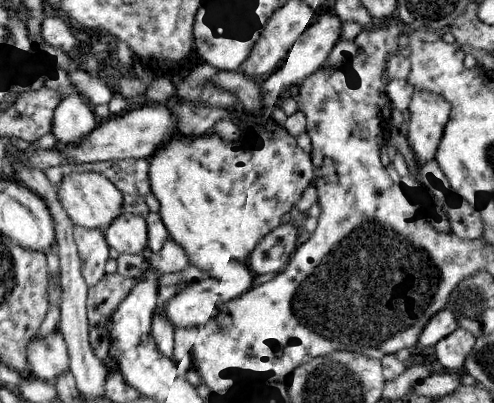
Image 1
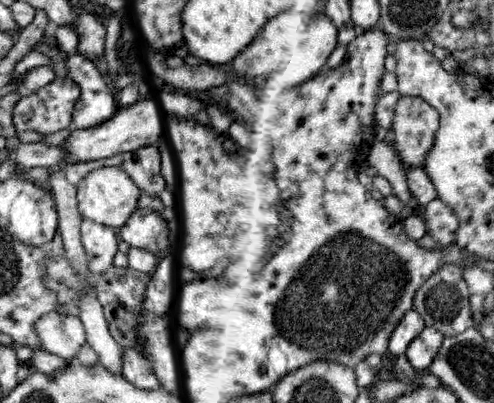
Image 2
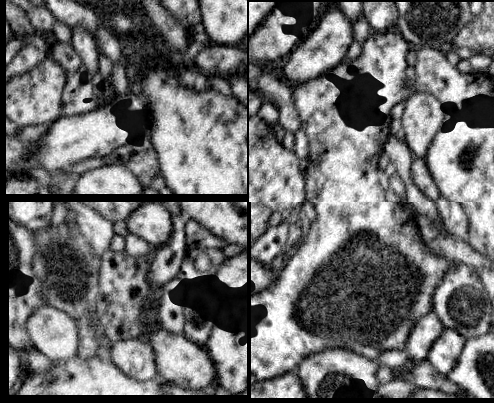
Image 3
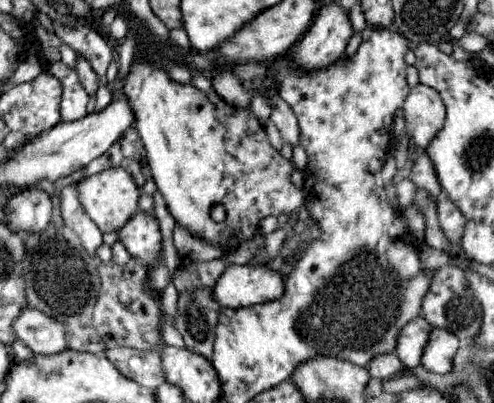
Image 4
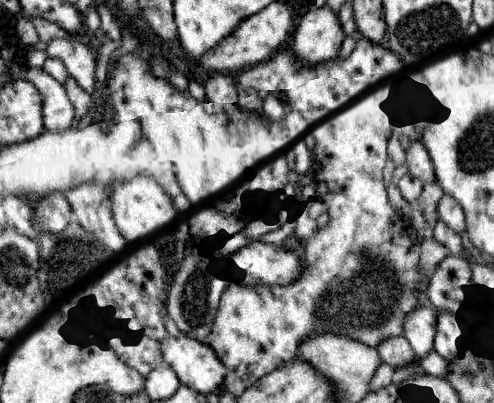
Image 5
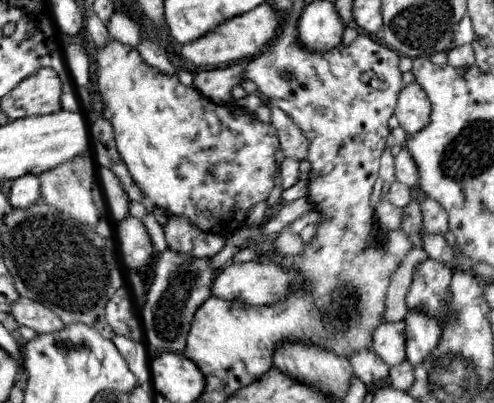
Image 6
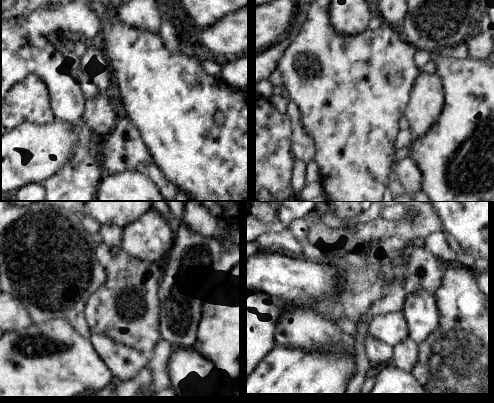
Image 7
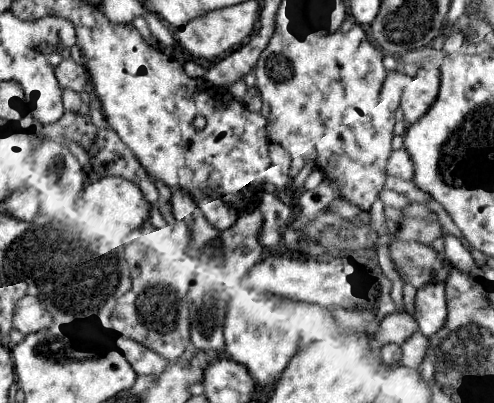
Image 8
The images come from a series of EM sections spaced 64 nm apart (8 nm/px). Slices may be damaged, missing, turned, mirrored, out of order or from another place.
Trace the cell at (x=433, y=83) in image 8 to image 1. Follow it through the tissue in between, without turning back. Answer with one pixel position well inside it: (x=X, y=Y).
(x=430, y=112)

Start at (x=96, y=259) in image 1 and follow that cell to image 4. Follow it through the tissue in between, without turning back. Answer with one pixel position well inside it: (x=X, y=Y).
(x=73, y=213)

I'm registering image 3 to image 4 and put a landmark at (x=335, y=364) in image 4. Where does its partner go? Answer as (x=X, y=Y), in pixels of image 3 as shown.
(x=342, y=351)

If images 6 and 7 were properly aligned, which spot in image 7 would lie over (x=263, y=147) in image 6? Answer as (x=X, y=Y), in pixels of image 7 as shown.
(x=277, y=142)

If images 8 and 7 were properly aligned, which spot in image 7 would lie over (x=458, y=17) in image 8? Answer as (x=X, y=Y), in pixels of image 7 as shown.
(x=486, y=14)

